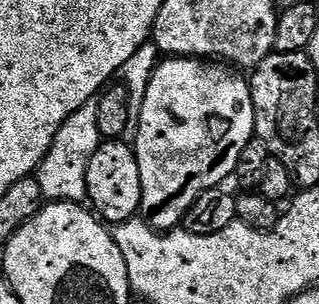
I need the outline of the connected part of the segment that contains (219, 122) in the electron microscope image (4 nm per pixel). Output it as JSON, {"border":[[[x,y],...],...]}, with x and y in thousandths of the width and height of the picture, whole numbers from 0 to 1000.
{"border":[[[530,184],[495,201],[461,316],[436,349],[442,457],[423,467],[445,572],[442,691],[492,691],[495,747],[564,747],[574,697],[618,645],[646,618],[690,615],[693,586],[715,572],[721,582],[724,566],[740,563],[743,510],[762,500],[771,464],[796,451],[793,299],[784,273],[771,260],[765,270],[740,240],[752,243],[715,214],[671,211],[636,191]]]}

